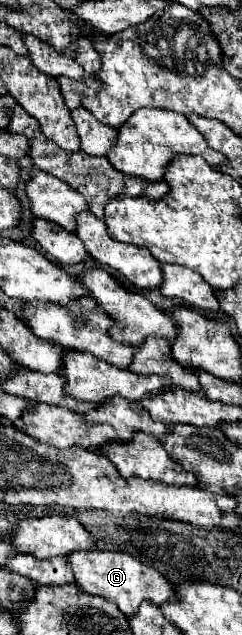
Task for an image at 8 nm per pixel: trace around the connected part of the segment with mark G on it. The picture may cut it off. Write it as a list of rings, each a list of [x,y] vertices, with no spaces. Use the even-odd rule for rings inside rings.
[[[80,550],[80,552],[74,552],[70,558],[66,558],[66,562],[72,566],[76,584],[84,592],[112,600],[126,616],[136,614],[142,600],[150,600],[152,604],[160,606],[162,602],[168,602],[174,598],[174,586],[158,570],[138,562],[136,558],[132,558],[126,552]]]

